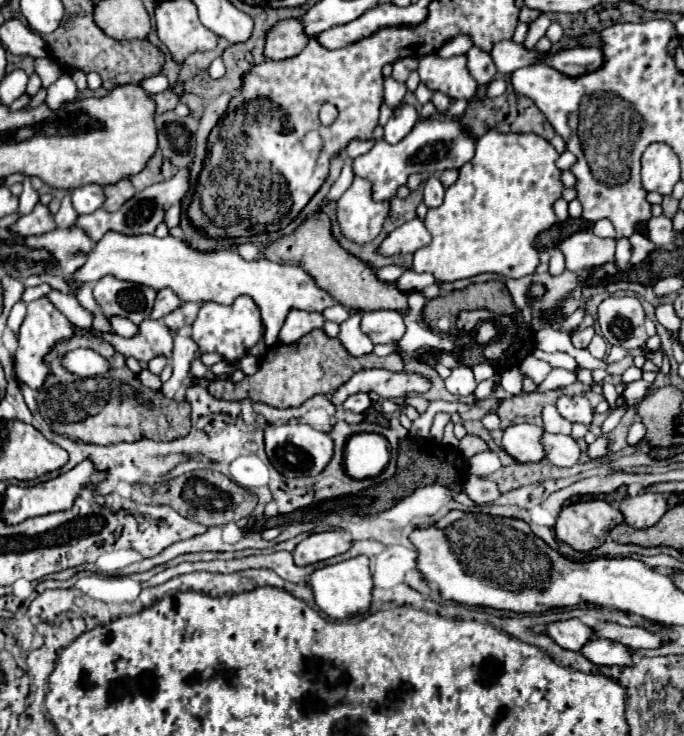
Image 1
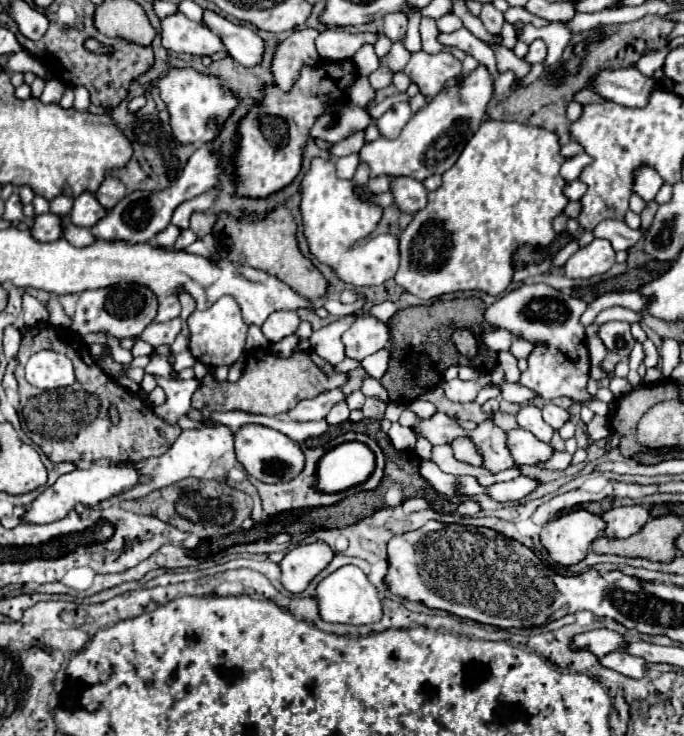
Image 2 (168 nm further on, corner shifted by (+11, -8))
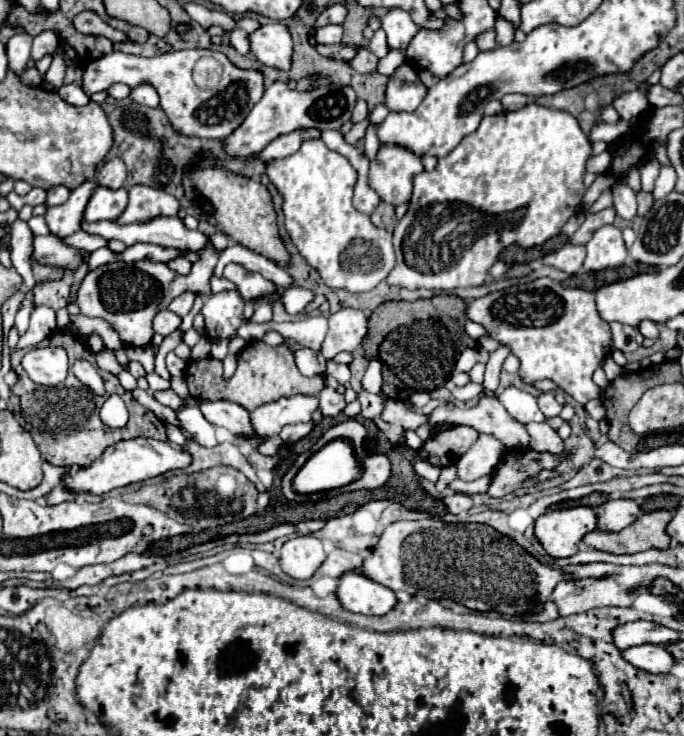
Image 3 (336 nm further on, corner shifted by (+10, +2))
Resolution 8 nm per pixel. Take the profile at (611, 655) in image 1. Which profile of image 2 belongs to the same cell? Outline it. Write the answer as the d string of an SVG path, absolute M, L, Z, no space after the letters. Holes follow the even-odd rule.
M613 650L613 652L605 654L599 662L601 662L603 668L615 670L615 672L619 672L623 676L629 676L629 678L643 678L647 674L645 660L635 658L627 652L623 652L623 650Z

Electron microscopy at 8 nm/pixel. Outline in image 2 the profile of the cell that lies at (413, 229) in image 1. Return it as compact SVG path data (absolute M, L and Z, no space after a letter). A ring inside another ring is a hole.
M313 158L311 170L301 182L301 214L303 232L307 236L311 252L325 264L329 264L343 282L354 287L377 286L393 278L399 268L399 238L377 236L365 240L359 246L355 242L367 238L379 224L383 208L373 200L363 200L355 194L355 187L367 188L369 167L359 162L352 180L341 180L335 176L335 164L323 158Z

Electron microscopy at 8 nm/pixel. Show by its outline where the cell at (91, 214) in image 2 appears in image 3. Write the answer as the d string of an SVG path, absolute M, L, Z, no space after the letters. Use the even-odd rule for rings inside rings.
M98 186L86 206L84 220L86 222L118 220L118 216L126 210L126 204L128 204L128 190L126 188L110 190L110 188Z

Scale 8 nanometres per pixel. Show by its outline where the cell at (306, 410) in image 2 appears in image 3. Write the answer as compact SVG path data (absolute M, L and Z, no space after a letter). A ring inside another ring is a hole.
M290 396L280 398L276 402L258 406L250 410L250 424L252 430L260 436L278 436L286 424L296 422L310 422L312 412L318 408L316 396Z

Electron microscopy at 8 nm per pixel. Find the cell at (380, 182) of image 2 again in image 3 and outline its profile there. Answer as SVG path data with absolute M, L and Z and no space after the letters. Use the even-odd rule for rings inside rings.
M370 124L370 126L366 128L364 140L366 140L366 144L364 144L364 154L366 154L370 160L374 160L374 154L378 152L378 146L380 146L380 140L378 140L378 136L376 136L374 124Z

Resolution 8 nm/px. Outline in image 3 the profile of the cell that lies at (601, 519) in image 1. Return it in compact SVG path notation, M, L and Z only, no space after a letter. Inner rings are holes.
M576 506L542 514L536 520L534 536L552 558L568 558L578 552L584 534L596 530L592 508Z

